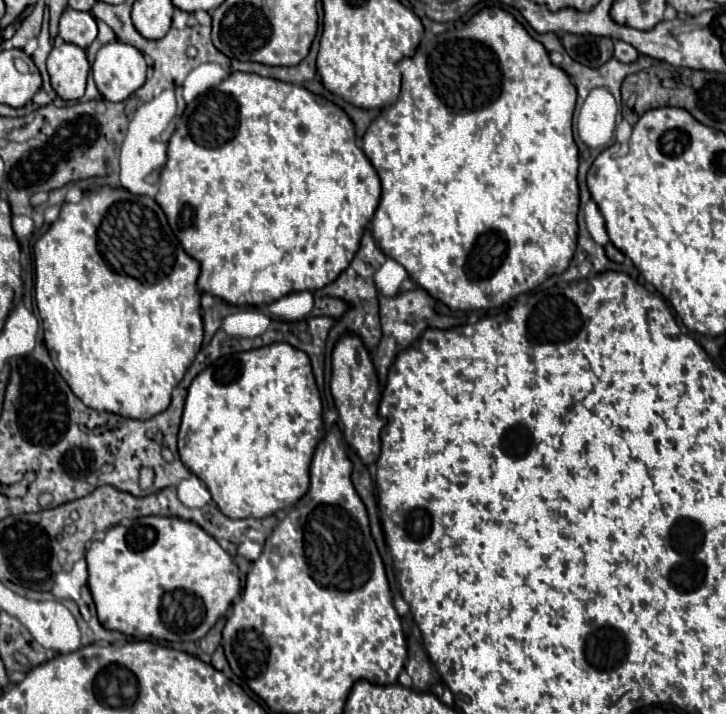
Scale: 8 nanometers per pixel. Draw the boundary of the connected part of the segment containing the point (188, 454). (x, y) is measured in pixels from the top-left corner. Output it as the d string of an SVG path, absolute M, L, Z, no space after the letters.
M272 343L260 349L252 349L246 353L232 353L226 357L220 357L218 361L214 361L210 367L206 367L202 373L196 375L196 379L192 381L190 389L188 389L188 397L186 397L186 405L184 405L184 415L182 415L182 425L180 425L180 433L178 433L178 451L180 457L184 461L184 465L206 483L212 501L218 505L218 509L232 519L244 519L244 517L268 517L272 513L276 513L278 509L296 505L308 491L310 487L310 461L314 455L314 449L318 445L318 441L324 437L324 425L322 425L322 401L320 401L320 393L314 381L314 373L310 367L310 359L306 357L306 353L294 349L288 343Z

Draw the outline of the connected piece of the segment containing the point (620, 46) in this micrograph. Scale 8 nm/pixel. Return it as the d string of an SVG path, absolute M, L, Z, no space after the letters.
M624 41L614 43L614 57L622 63L632 63L638 59L638 51L632 45L626 45Z

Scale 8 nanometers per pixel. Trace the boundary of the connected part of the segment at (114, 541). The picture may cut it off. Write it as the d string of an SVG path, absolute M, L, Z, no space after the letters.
M140 517L110 527L100 541L92 541L88 553L88 587L106 629L136 639L198 641L228 611L240 593L240 571L232 557L202 527L178 517Z

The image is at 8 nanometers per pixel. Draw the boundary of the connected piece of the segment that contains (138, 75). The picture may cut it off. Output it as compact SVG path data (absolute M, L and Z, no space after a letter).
M118 39L106 43L96 53L92 75L98 91L108 101L124 101L146 81L148 65L138 49Z

